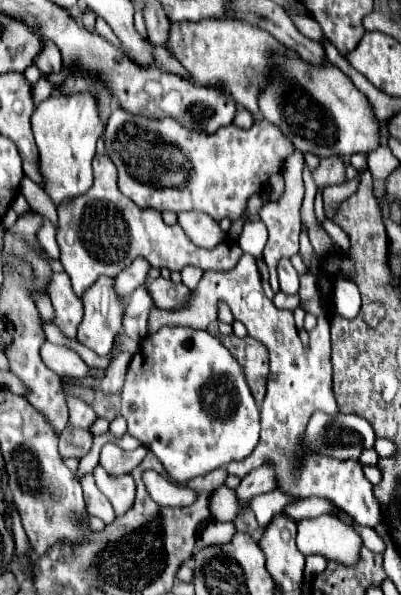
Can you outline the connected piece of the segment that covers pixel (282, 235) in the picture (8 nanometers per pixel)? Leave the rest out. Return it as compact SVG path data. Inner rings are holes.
M294 151L286 163L302 163L300 167L284 167L284 181L286 181L286 189L284 195L278 201L269 201L260 209L260 219L264 221L264 225L268 227L268 243L264 249L264 259L268 263L270 269L270 285L274 289L274 293L278 293L278 277L276 277L276 263L280 257L292 257L298 253L300 245L298 245L298 235L300 235L300 207L302 207L302 197L304 197L304 183L302 183L302 171L304 171L304 157L300 151Z

